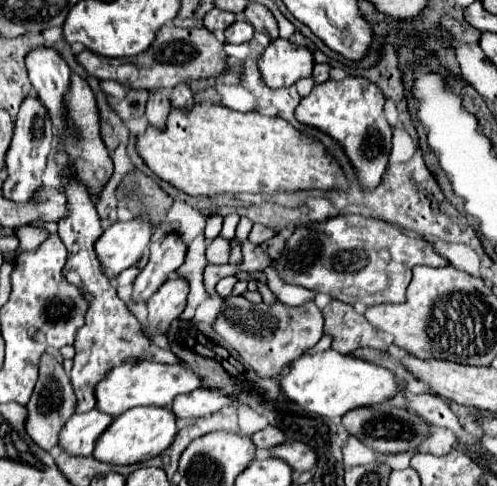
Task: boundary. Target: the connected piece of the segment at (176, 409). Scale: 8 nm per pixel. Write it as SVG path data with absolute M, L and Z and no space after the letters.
M198 387L190 393L178 395L172 403L172 413L176 417L206 417L220 411L228 403L230 399L224 393L218 393L216 389Z

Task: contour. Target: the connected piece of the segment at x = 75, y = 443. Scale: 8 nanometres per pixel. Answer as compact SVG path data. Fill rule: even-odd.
M98 409L80 415L74 413L58 433L58 449L74 457L88 457L98 433L102 433L102 429L110 425L110 421L112 419Z

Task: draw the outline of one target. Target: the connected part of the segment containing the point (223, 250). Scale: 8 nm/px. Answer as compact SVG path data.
M216 237L212 240L206 249L206 257L209 264L226 264L229 262L231 245L229 240Z

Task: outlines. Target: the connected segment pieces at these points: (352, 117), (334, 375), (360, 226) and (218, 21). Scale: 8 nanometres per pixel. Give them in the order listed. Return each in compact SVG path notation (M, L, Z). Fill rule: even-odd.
M344 77L340 81L324 81L312 89L308 97L296 107L296 119L326 131L336 139L352 165L358 169L358 177L364 187L374 189L382 179L382 173L388 165L392 127L384 117L384 95L380 87L366 77Z
M334 349L298 357L298 361L290 365L290 373L286 373L280 379L282 395L288 401L296 403L298 407L310 413L318 413L324 417L342 417L344 413L348 413L358 405L376 405L378 401L396 397L398 385L400 379L396 379L392 371L362 359L342 355Z
M352 213L296 227L286 239L280 257L274 259L274 269L282 281L326 293L342 303L360 301L368 307L378 303L402 303L414 265L442 267L448 265L448 261L440 257L426 239L408 237L386 221Z
M212 9L206 13L204 17L204 27L210 29L210 31L224 31L226 27L230 27L232 23L236 21L234 13L228 13L228 11L222 11L222 9Z

